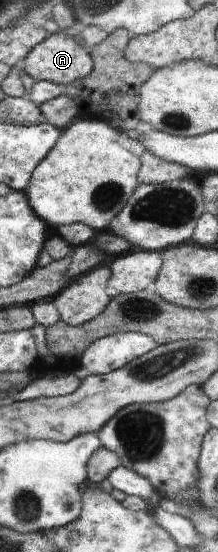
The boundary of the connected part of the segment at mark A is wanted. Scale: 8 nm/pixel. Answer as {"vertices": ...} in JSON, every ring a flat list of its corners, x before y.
{"vertices":[[61,30,52,33,36,46,21,63,22,72,31,82,50,81,62,86,70,86,78,79,88,76,93,72,94,62,91,54,88,54,73,38,73,31,64,34]]}

